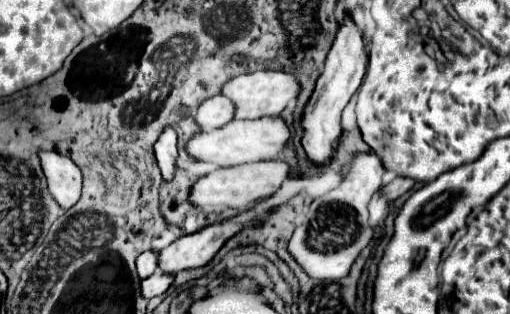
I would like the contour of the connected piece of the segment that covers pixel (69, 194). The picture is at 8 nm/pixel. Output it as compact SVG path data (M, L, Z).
M42 151L40 161L48 179L48 191L60 207L70 209L80 199L82 189L82 173L78 165L70 157L64 157L54 151Z

